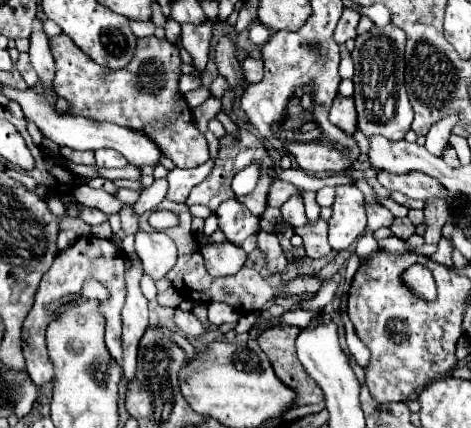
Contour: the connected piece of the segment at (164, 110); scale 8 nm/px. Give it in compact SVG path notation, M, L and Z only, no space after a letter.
M63 33L49 39L49 45L57 69L53 89L59 97L73 105L69 113L79 113L83 117L91 117L93 121L109 121L147 133L147 137L157 143L161 153L167 155L175 167L197 167L209 159L207 141L195 127L191 109L177 89L181 77L181 57L179 49L173 49L169 41L157 41L157 37L139 39L135 57L125 69L119 71L103 69L91 61Z

